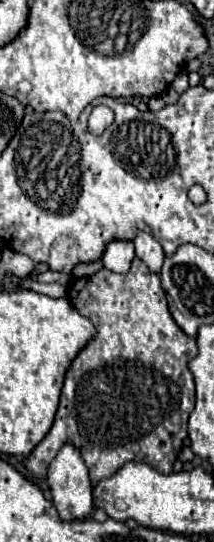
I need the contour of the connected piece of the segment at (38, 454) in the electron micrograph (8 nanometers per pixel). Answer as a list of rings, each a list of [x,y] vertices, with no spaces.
[[[139,258],[133,260],[131,270],[129,270],[127,274],[115,274],[115,272],[103,268],[103,270],[97,272],[95,276],[87,278],[87,280],[83,282],[83,288],[81,288],[81,280],[75,282],[75,284],[71,284],[71,286],[69,286],[69,298],[71,298],[71,304],[79,310],[79,314],[83,314],[85,318],[89,318],[89,320],[95,324],[97,334],[95,334],[95,338],[79,352],[79,356],[73,360],[73,364],[71,364],[71,368],[69,368],[69,372],[67,372],[67,376],[65,376],[65,384],[63,384],[63,390],[61,390],[61,404],[59,404],[59,410],[57,410],[57,414],[55,414],[53,428],[51,428],[49,434],[33,448],[33,452],[23,460],[23,466],[25,466],[33,476],[45,478],[47,468],[49,468],[49,462],[57,456],[57,452],[61,450],[61,446],[63,446],[63,444],[73,444],[73,446],[81,452],[81,456],[83,456],[83,460],[85,460],[85,466],[87,466],[87,470],[89,470],[89,478],[91,478],[91,484],[93,484],[93,486],[95,486],[99,480],[113,476],[123,464],[133,462],[133,460],[135,460],[135,462],[145,462],[145,464],[149,464],[151,468],[155,468],[157,472],[161,472],[161,474],[171,474],[173,462],[175,462],[177,454],[181,452],[183,440],[187,438],[187,418],[189,418],[189,414],[191,414],[191,410],[193,410],[193,406],[195,406],[195,382],[193,382],[193,374],[191,374],[191,370],[189,370],[189,366],[187,366],[189,360],[193,360],[195,354],[197,354],[197,342],[195,342],[195,338],[187,336],[187,334],[175,324],[175,320],[173,320],[171,314],[169,314],[167,300],[165,300],[165,292],[163,292],[163,288],[161,288],[159,276],[157,276],[155,272],[151,272]]]

